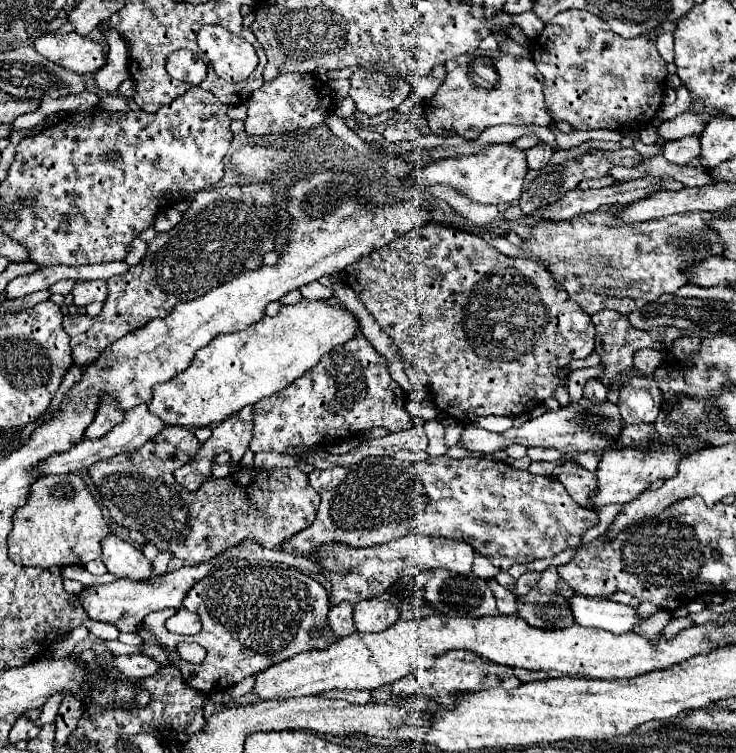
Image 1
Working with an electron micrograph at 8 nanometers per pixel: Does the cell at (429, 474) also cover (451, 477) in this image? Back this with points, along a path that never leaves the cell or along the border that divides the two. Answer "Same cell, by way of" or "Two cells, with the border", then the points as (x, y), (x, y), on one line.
Same cell, by way of (439, 470)

